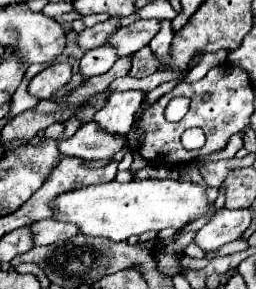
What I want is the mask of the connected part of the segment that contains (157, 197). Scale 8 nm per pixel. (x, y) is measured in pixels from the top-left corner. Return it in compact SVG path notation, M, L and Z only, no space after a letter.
M146 179L130 183L100 183L84 189L68 191L54 203L54 219L70 221L80 227L84 235L106 237L110 241L126 241L132 235L146 231L162 231L168 227L180 229L200 217L206 217L214 203L208 201L206 189L192 181L176 179Z

